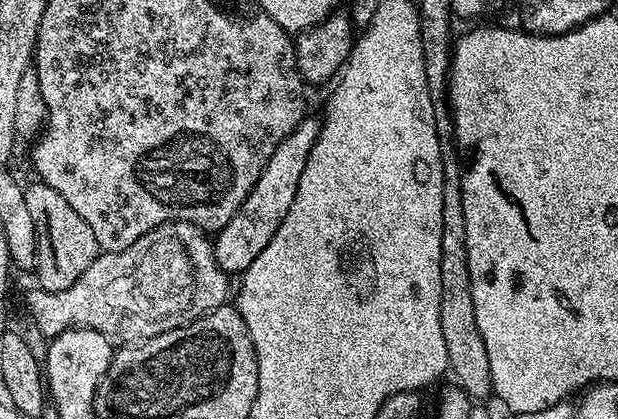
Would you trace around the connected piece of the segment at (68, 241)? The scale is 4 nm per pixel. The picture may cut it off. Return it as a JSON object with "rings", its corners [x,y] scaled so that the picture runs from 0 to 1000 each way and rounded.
{"rings":[[[57,434],[39,449],[44,499],[55,525],[55,549],[60,551],[60,625],[55,659],[66,690],[74,697],[107,692],[139,654],[139,635],[152,625],[162,609],[159,568],[152,568],[152,549],[139,539],[139,527],[78,439]]]}

